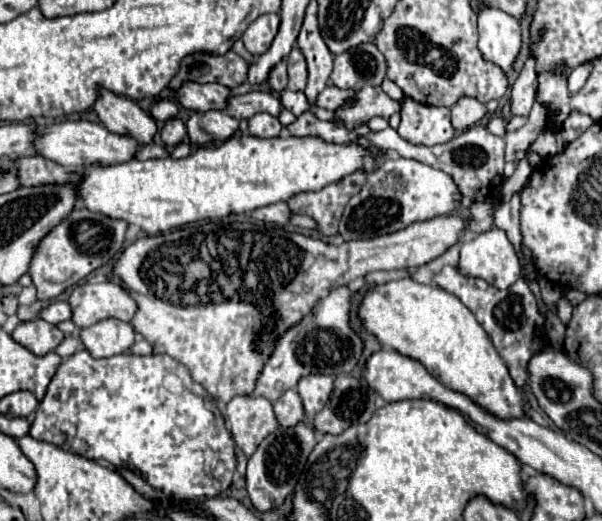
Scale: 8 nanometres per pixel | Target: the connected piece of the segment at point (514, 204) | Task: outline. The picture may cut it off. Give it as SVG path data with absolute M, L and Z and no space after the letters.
M514 194L514 198L510 202L494 206L492 216L494 216L494 226L508 234L510 242L514 244L514 248L520 256L522 234L520 234L520 224L518 224L518 212L520 212L520 194Z

